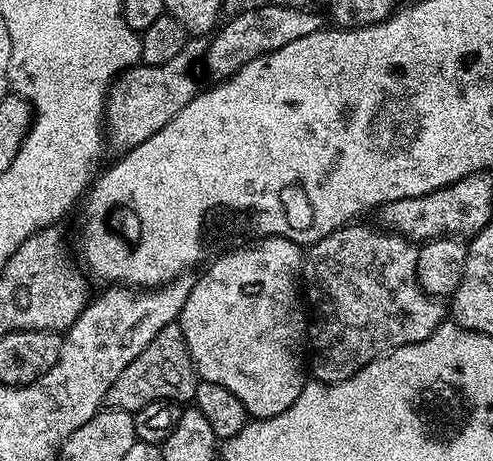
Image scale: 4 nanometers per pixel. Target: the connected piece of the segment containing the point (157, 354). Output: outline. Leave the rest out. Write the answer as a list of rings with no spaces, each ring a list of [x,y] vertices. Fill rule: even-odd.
[[[175,321],[164,325],[164,329],[152,337],[148,349],[144,349],[144,353],[140,353],[140,357],[136,357],[136,361],[132,361],[132,365],[128,365],[120,377],[116,377],[112,389],[108,389],[104,403],[106,407],[131,413],[144,409],[144,405],[152,405],[152,401],[165,399],[186,405],[193,400],[199,382],[198,371],[186,348],[182,327]]]

